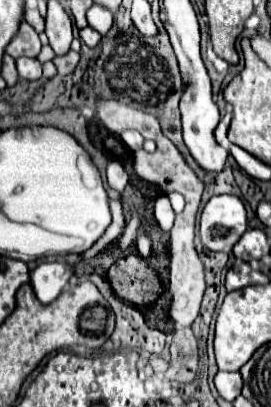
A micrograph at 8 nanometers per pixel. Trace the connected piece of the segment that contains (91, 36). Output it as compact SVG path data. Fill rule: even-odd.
M86 26L84 30L80 30L80 40L82 40L88 48L94 48L94 46L100 42L100 38L102 38L102 36L100 36L96 30L92 30L90 26Z

